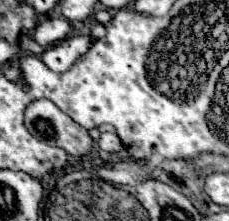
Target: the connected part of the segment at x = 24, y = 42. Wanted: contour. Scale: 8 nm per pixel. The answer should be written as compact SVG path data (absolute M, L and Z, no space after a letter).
M21 36L19 44L21 44L21 48L23 48L27 54L35 54L35 56L41 56L41 54L45 52L45 48L43 48L43 46L39 46L39 44L35 44L35 42L33 42L29 36Z

